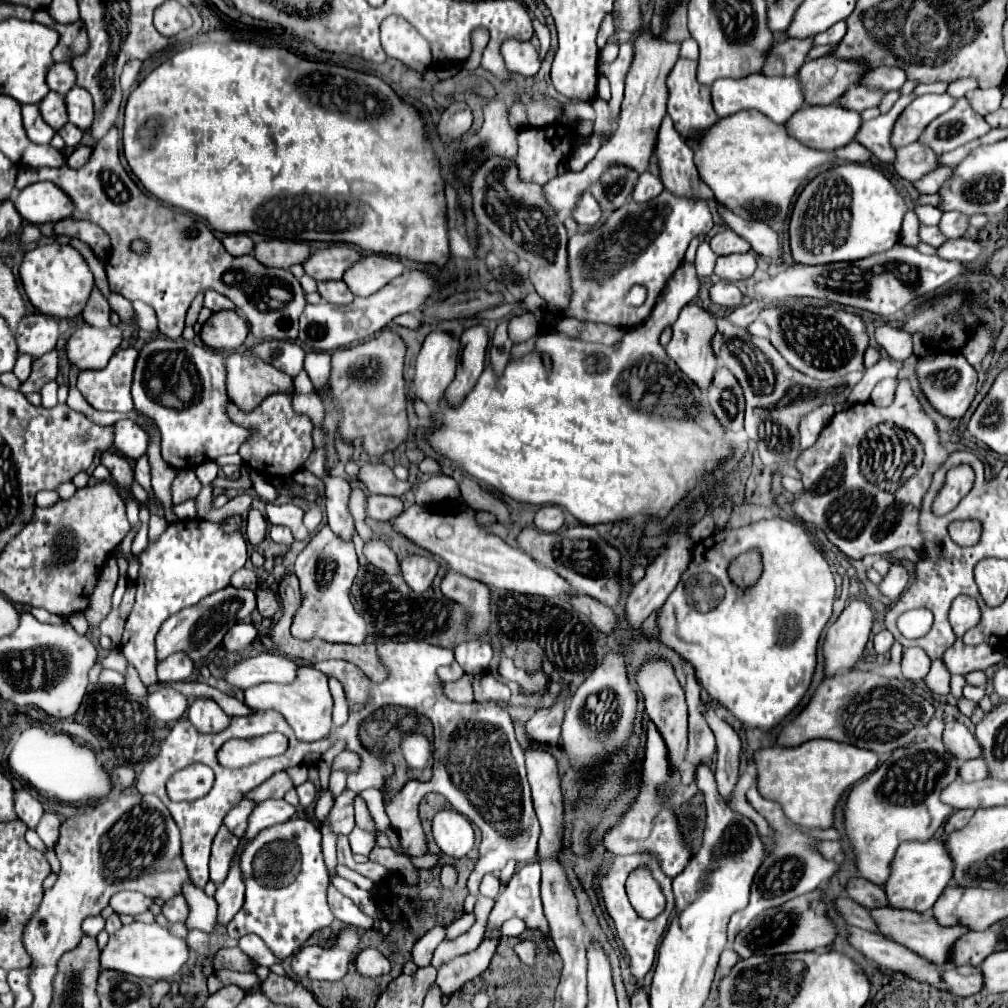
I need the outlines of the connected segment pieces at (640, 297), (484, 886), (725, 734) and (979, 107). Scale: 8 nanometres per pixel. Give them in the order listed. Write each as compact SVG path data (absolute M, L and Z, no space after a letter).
M634 285L634 288L628 292L628 296L626 296L626 302L630 304L630 306L640 306L640 304L644 303L644 286L642 285Z
M486 874L479 886L479 891L488 896L488 898L495 899L500 891L500 880L493 874Z
M702 704L700 712L704 714L708 726L712 728L716 736L716 782L718 792L722 798L728 798L738 782L738 756L740 756L740 736L734 732L734 728L716 716L714 708L710 704Z
M976 88L976 90L970 90L970 92L966 94L966 98L968 98L970 106L972 106L978 114L986 116L988 112L994 112L994 110L1000 108L1002 92L1000 92L998 88L988 88L988 90Z

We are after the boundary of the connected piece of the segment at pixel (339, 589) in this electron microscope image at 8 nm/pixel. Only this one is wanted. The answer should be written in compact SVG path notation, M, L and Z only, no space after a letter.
M324 524L306 544L306 548L296 558L296 576L302 588L302 608L294 614L292 630L302 630L302 634L292 634L302 640L322 638L328 642L346 642L346 644L362 644L366 638L368 624L364 618L354 612L348 590L358 572L358 558L352 542L342 542L334 536L334 532Z

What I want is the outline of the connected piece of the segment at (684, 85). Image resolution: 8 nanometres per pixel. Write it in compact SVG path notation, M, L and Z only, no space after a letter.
M678 58L678 62L674 64L670 76L668 76L668 90L670 90L670 98L668 98L668 114L674 120L676 130L680 132L682 138L686 140L694 140L694 132L700 132L708 126L712 126L718 116L712 110L712 102L710 102L710 88L700 84L696 80L696 60L686 60L686 58Z

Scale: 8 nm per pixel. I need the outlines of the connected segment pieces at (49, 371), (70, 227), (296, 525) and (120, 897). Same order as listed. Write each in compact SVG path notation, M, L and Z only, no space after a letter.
M56 350L44 354L42 358L38 358L34 364L32 364L32 374L30 378L22 384L22 392L28 394L28 392L40 392L40 388L48 382L48 380L54 380L56 378L56 372L58 372L58 356L56 356Z
M64 218L54 224L54 234L66 234L66 236L86 242L96 252L98 258L104 258L104 252L108 252L108 246L110 246L108 234L100 226L86 220Z
M268 504L266 506L266 516L268 516L268 520L272 524L288 526L296 540L306 540L308 538L308 530L302 524L302 516L304 516L302 508L298 508L298 506L274 506L274 504Z
M118 892L112 900L110 900L110 906L116 914L140 914L140 912L146 912L150 908L150 904L154 902L154 898L148 898L140 892Z

